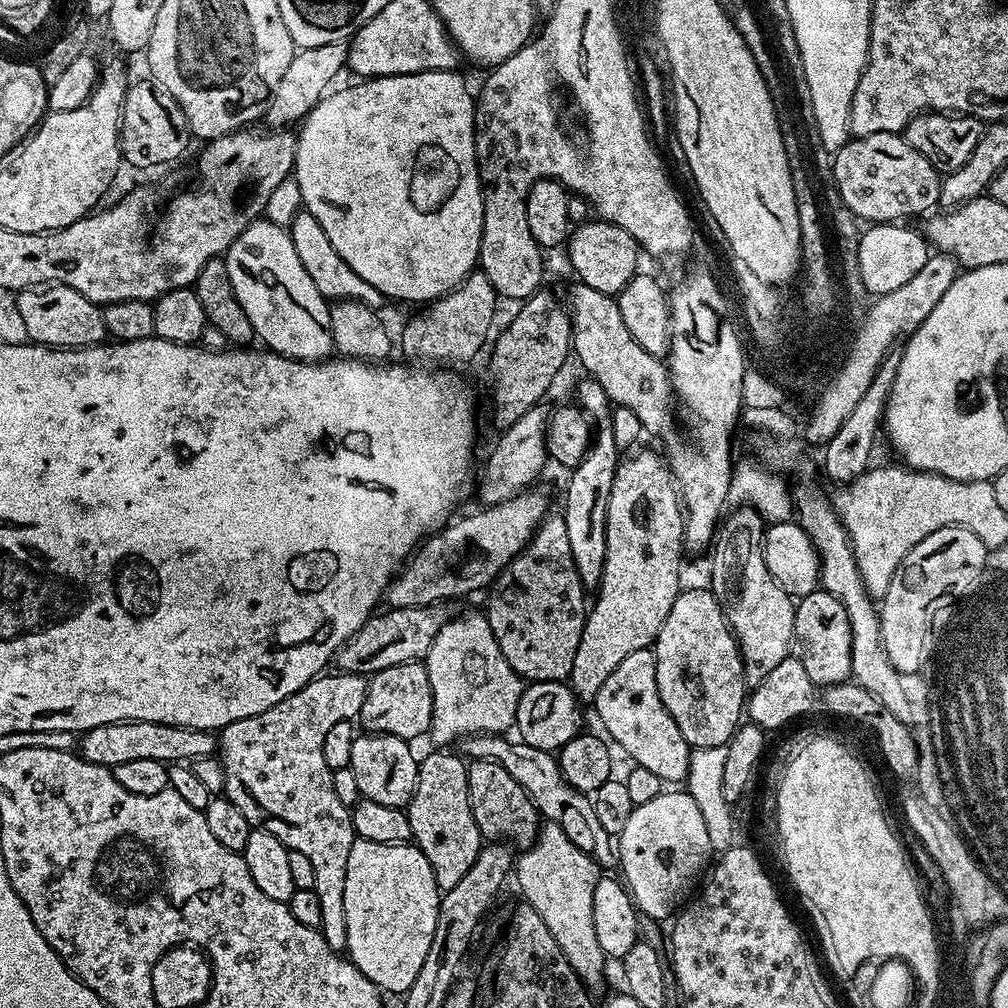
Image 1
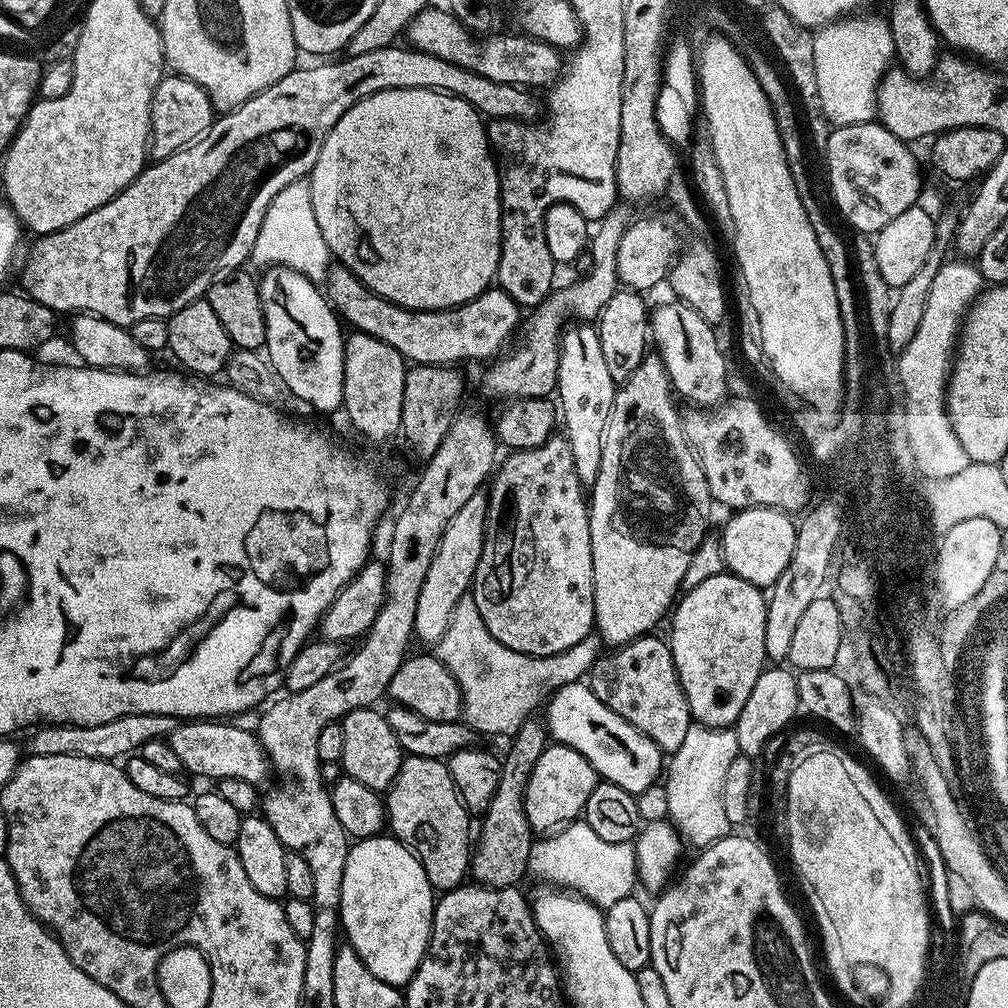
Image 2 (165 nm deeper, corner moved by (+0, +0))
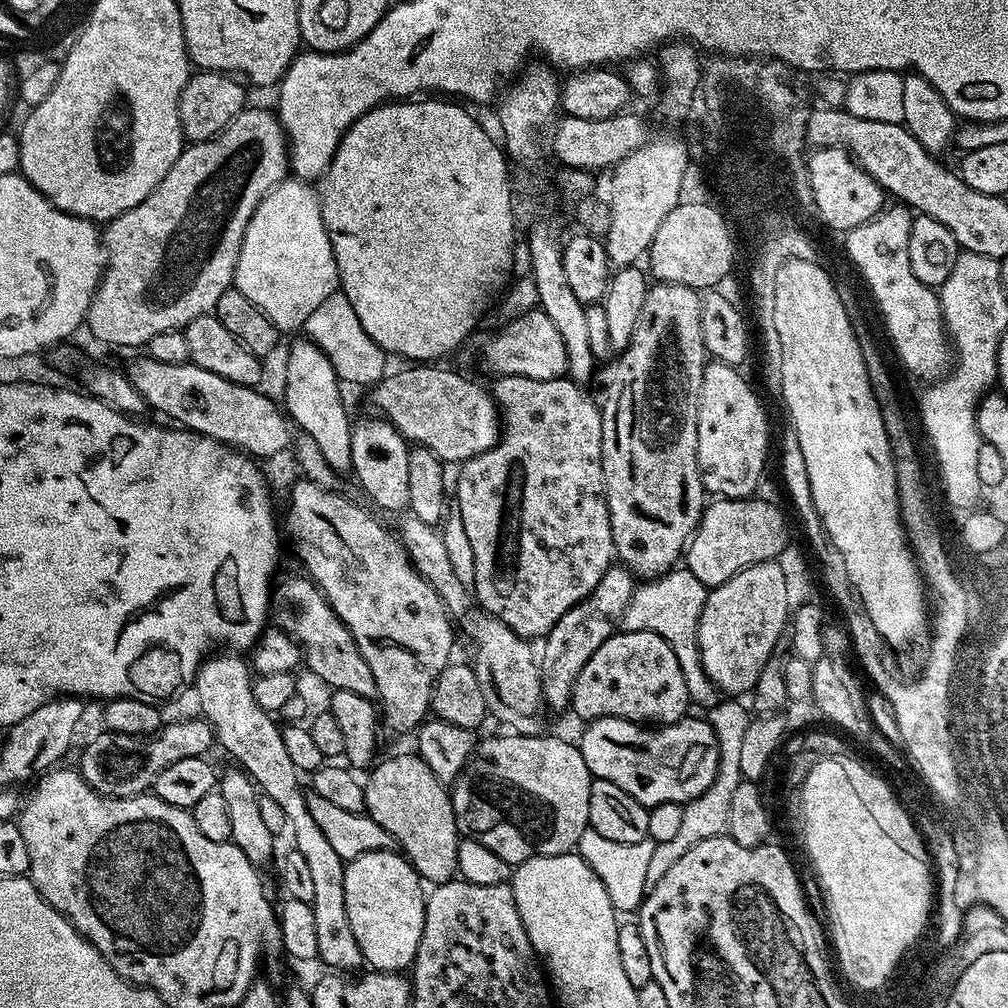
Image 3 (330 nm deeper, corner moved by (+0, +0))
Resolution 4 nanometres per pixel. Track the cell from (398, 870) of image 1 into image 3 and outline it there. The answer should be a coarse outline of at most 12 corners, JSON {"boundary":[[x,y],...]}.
{"boundary":[[399,851],[344,870],[364,964],[411,969],[426,888]]}

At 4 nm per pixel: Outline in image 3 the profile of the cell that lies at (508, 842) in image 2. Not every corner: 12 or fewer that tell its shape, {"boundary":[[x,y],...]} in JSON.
{"boundary":[[609,566],[538,652],[540,694],[571,705],[574,682],[617,631],[634,577]]}

